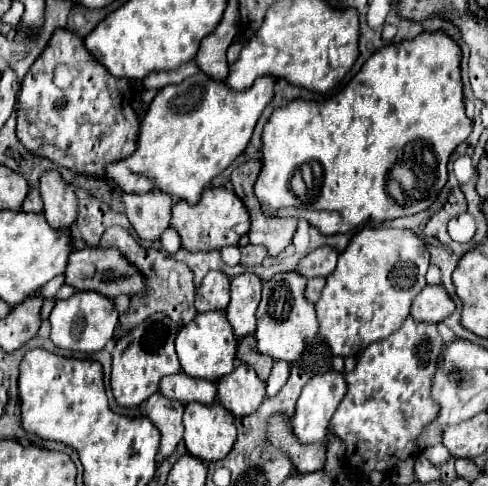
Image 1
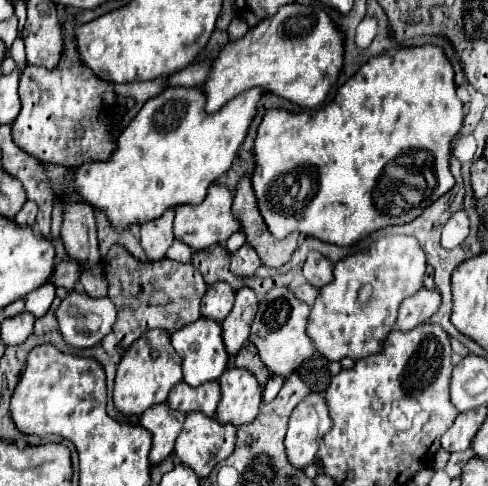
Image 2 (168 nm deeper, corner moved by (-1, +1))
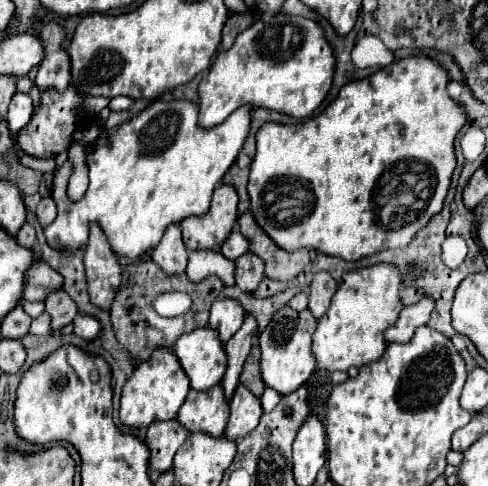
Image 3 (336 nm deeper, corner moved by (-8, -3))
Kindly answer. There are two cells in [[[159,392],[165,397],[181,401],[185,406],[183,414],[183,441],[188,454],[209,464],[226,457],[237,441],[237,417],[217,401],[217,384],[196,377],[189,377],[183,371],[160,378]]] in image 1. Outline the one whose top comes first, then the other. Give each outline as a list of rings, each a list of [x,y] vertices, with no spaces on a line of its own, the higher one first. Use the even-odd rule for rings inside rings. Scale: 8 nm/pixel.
[[[183,371],[160,378],[159,392],[165,397],[187,403],[210,405],[217,400],[217,384],[196,377],[189,377]]]
[[[214,400],[214,403],[210,405],[197,402],[187,403],[183,414],[183,441],[188,449],[188,454],[195,455],[197,459],[207,464],[226,457],[237,441],[236,423],[237,417],[233,416],[232,411],[224,407],[220,401]]]

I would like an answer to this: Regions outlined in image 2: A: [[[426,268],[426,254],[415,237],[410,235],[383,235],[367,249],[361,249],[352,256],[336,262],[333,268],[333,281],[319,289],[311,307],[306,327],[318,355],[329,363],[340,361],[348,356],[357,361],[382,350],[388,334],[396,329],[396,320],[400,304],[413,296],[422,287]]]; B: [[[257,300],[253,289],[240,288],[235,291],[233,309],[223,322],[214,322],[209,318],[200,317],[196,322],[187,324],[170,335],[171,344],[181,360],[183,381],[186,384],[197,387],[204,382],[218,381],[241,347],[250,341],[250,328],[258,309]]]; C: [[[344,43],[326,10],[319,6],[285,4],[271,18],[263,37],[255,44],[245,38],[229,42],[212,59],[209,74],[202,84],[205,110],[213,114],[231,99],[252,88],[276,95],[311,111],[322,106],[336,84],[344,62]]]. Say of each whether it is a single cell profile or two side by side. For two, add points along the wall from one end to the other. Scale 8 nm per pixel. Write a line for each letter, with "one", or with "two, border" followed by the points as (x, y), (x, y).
A: one
B: two, border (220, 323), (222, 342), (227, 355), (231, 359)
C: one

